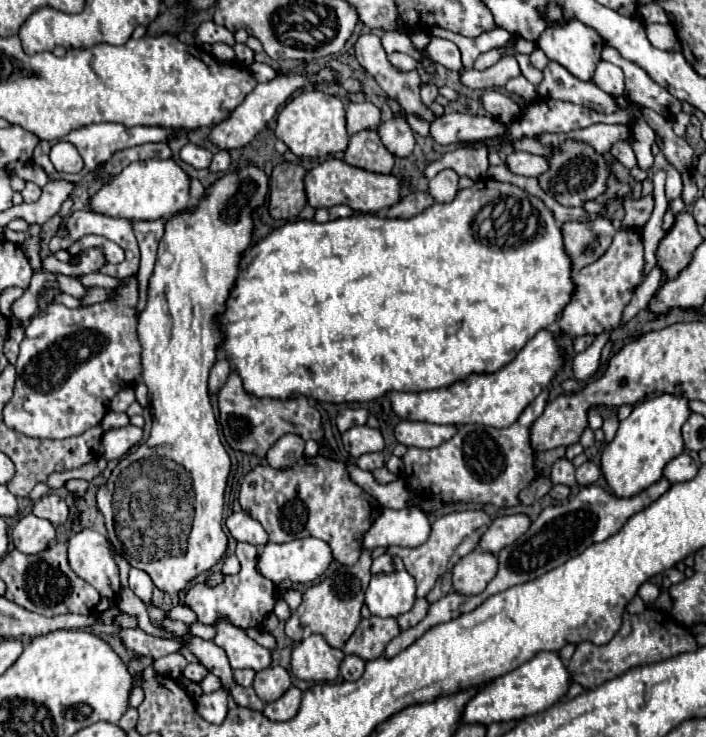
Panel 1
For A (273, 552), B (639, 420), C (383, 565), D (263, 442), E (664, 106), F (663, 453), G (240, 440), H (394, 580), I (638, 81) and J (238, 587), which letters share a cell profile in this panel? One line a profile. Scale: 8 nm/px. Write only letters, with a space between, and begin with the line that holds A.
A
B F
C
D G
E I
H
J

